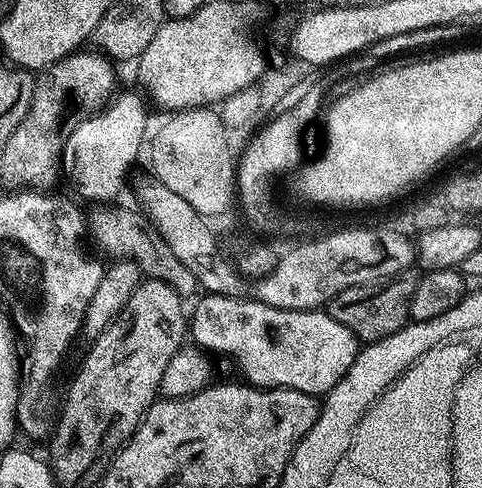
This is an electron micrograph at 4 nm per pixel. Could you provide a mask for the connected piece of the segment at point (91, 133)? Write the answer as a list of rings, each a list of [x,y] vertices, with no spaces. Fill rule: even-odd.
[[[127,92],[116,95],[109,107],[98,116],[81,122],[77,130],[63,148],[62,167],[71,175],[75,188],[91,202],[111,202],[123,188],[123,179],[131,168],[131,163],[139,156],[139,147],[144,147],[147,132],[147,108],[142,95]],[[143,100],[144,104],[143,105]],[[147,132],[147,133],[146,133]],[[143,135],[144,140],[143,140]]]

